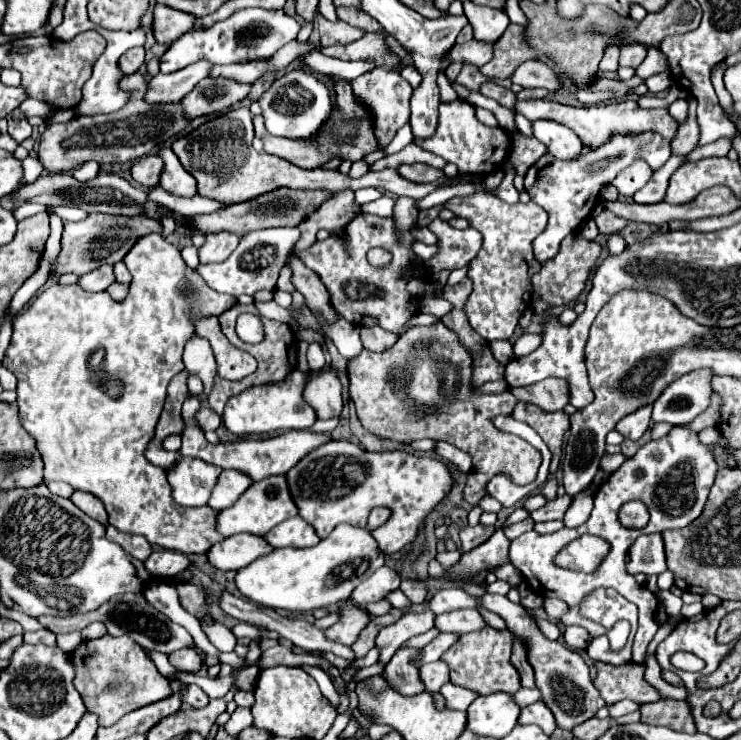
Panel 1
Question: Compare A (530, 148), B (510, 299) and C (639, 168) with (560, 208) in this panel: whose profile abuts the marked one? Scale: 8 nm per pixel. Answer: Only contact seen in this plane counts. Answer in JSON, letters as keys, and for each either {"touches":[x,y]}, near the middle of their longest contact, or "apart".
{"A":{"touches":[534,163]},"B":{"touches":[540,233]},"C":{"touches":[617,174]}}

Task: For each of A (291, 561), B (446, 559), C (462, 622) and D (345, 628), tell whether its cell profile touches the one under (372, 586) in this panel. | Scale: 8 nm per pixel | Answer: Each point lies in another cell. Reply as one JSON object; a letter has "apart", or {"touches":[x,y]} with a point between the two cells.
{"A":{"touches":[364,580]},"B":"apart","C":"apart","D":{"touches":[356,603]}}

